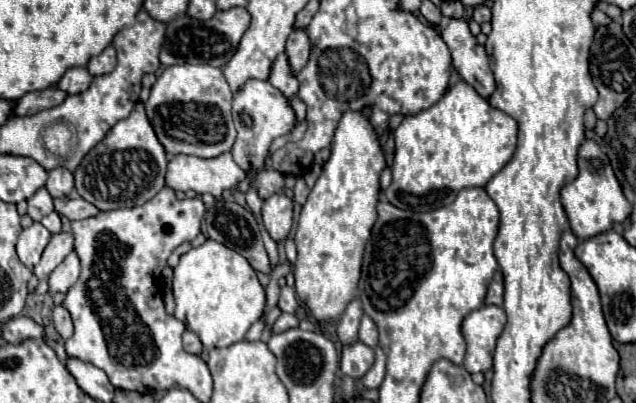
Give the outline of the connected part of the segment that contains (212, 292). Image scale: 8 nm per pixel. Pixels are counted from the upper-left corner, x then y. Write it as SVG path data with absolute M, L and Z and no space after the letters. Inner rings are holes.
M205 240L201 246L191 248L187 254L179 258L179 264L173 268L173 296L175 296L175 318L185 324L187 330L195 332L205 348L227 348L245 338L247 330L265 308L265 290L257 280L257 272L249 266L249 262L229 250L225 244L215 240Z

